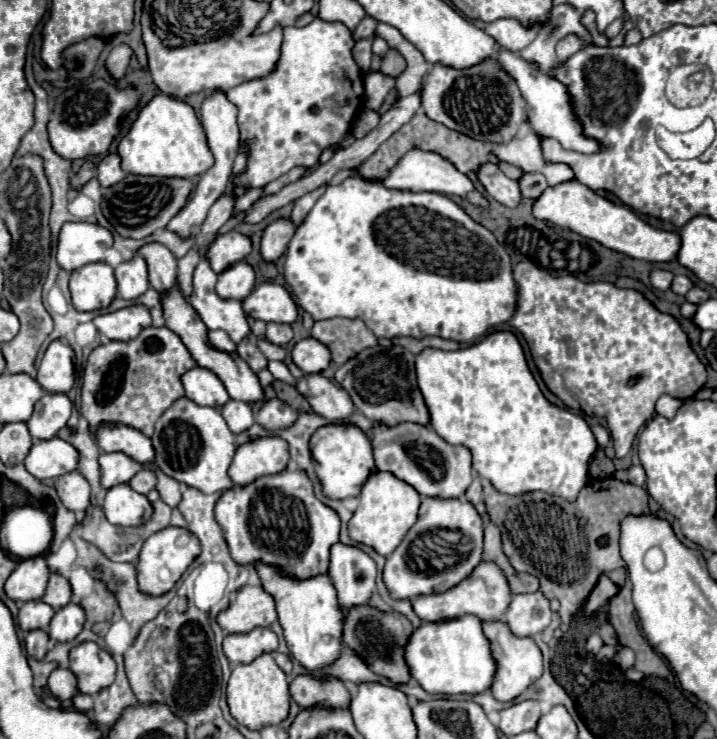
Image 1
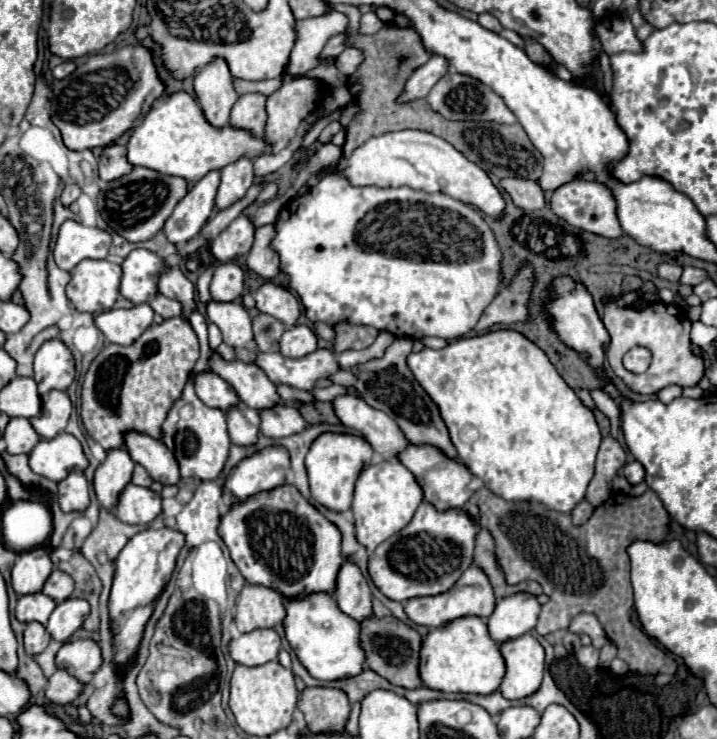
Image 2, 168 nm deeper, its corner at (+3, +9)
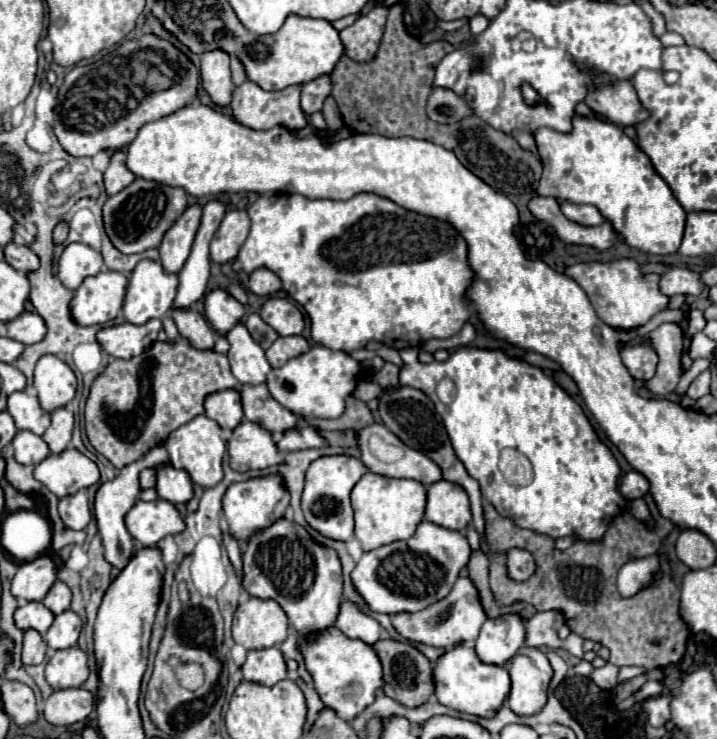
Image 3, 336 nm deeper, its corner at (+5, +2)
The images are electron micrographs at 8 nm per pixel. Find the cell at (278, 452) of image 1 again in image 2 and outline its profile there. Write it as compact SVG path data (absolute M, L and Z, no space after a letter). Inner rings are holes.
M269 447L243 459L229 473L225 485L233 493L235 501L247 501L261 491L285 485L287 467L289 453L283 447Z

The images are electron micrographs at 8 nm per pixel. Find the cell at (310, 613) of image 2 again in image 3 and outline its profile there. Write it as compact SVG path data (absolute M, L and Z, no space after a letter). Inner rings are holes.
M335 626L319 630L319 634L313 634L311 638L301 638L299 652L303 654L305 668L313 676L315 690L319 692L323 704L327 708L333 708L347 722L351 722L365 706L369 706L375 698L377 688L383 686L381 662L375 650L365 642L347 638Z

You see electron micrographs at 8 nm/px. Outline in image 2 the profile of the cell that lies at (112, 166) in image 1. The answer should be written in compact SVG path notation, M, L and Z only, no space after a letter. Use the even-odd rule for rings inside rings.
M109 145L103 149L99 157L99 177L103 181L119 179L121 175L127 175L131 169L133 165L127 161L127 147Z

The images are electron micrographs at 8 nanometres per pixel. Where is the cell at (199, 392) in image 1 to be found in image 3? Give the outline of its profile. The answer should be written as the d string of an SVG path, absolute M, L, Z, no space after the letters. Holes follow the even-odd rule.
M237 390L213 392L205 398L205 414L223 430L233 430L243 420L241 398Z

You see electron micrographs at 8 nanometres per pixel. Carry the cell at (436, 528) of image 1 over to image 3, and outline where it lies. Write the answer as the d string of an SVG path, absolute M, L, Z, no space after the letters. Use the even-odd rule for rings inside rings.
M423 520L411 538L365 552L351 578L371 610L383 614L419 612L451 592L461 568L467 566L469 556L471 546L463 532L447 530Z

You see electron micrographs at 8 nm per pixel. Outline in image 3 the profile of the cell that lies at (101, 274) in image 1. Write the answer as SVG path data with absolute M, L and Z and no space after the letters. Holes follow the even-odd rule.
M113 270L87 276L73 294L71 316L81 326L105 324L107 320L113 320L121 310L125 286L127 278Z

